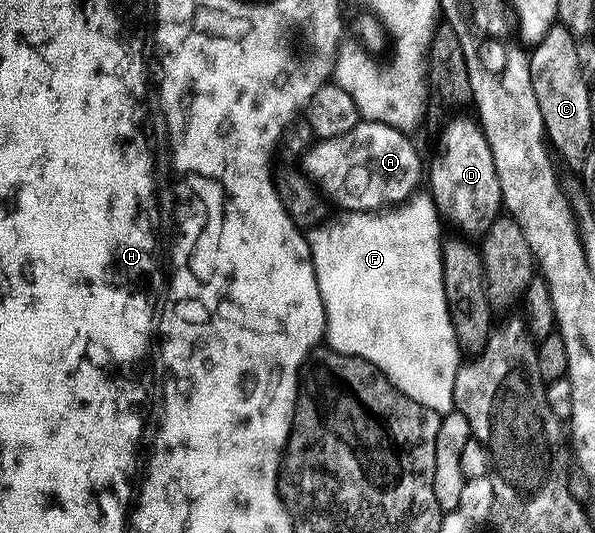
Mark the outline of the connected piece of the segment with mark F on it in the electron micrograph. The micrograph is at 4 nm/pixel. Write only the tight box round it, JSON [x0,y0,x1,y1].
[307,191,462,415]

